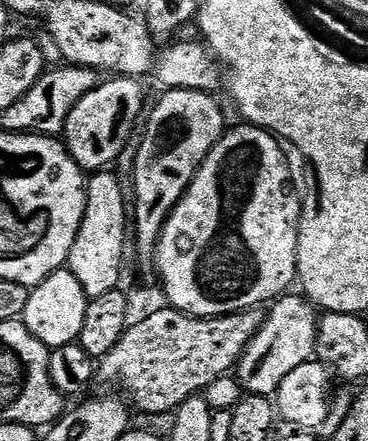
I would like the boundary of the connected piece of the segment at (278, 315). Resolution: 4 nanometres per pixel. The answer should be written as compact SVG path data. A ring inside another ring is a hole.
M284 294L270 305L261 330L247 343L247 349L237 365L237 379L244 393L274 397L282 379L315 356L315 339L320 322L317 309L302 295L291 295Z

